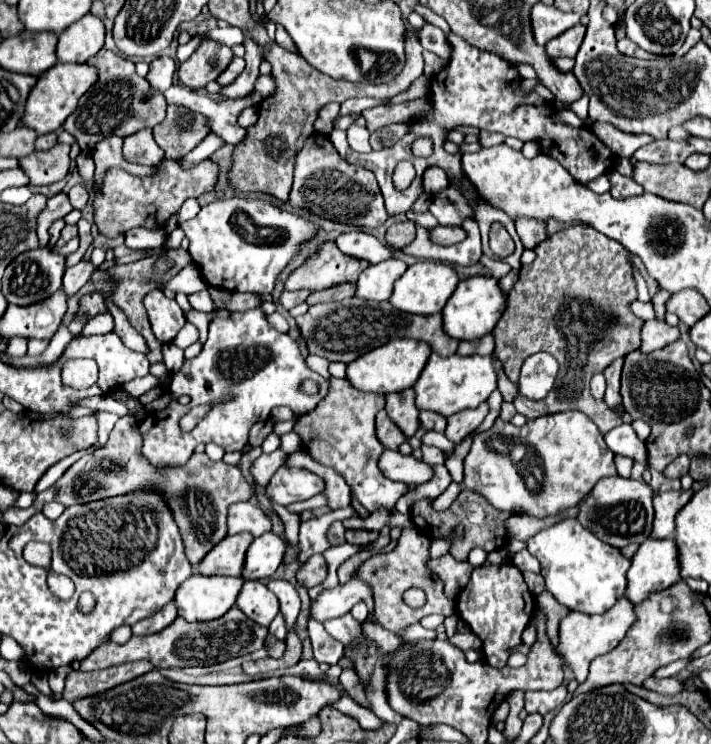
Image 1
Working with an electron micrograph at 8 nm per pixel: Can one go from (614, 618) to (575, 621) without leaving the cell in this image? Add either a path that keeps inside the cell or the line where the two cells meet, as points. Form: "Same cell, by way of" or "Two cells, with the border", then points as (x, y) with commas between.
Same cell, by way of (597, 630)

